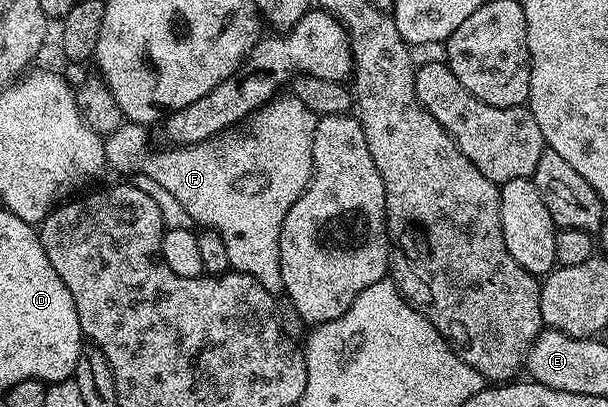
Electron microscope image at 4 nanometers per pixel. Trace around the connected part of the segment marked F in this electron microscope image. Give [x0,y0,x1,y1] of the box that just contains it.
[105,94,318,289]

